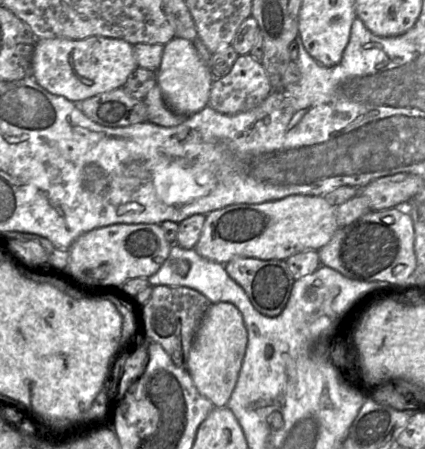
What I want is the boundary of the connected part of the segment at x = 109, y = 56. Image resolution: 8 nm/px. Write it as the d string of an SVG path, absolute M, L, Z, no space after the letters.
M92 36L82 40L38 39L31 77L51 94L77 104L101 93L122 88L128 76L138 68L133 46L121 39Z

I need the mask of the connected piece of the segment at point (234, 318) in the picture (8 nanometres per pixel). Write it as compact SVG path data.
M229 302L211 304L196 331L193 344L190 348L186 369L189 372L197 390L201 395L209 399L214 407L227 406L238 380L247 343L247 329L239 309Z

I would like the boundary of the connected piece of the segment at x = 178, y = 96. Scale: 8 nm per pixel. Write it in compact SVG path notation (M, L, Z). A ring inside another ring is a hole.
M177 37L169 41L164 46L162 61L156 75L163 99L173 112L190 116L209 105L214 77L209 65L200 58L193 42Z

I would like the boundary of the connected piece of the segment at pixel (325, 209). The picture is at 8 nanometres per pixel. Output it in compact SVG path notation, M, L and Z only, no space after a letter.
M291 195L259 204L233 204L205 215L197 253L225 265L237 257L260 260L287 260L308 250L319 251L338 230L335 207L322 196Z

